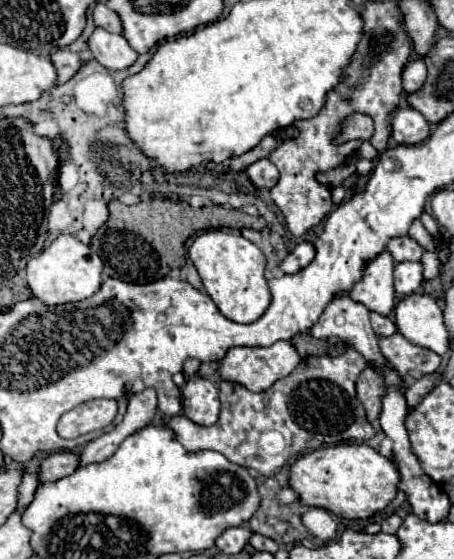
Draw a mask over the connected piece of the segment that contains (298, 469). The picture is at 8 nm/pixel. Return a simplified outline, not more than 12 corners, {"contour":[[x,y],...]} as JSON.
{"contour":[[365,443],[311,451],[291,465],[305,505],[367,519],[401,475]]}

